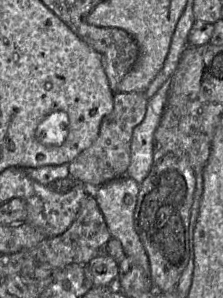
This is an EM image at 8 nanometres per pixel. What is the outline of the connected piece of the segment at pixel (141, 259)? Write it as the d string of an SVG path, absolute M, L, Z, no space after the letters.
M123 175L94 189L94 195L111 236L120 241L126 256L129 256L136 264L141 266L146 275L150 277L148 256L134 226L134 211L139 189L140 184L137 181Z

